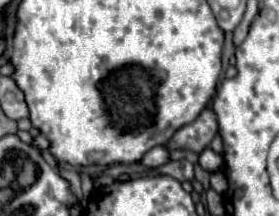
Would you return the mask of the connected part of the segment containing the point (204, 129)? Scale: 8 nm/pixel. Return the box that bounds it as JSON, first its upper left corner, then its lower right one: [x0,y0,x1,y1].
[167,108,217,152]

